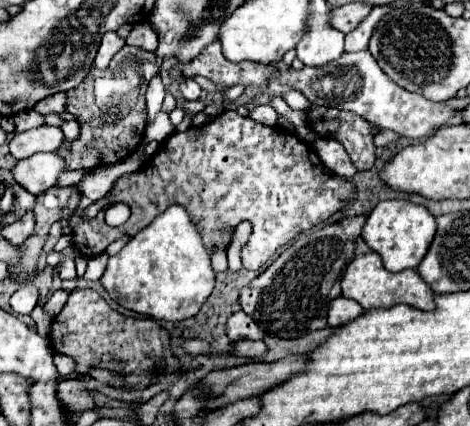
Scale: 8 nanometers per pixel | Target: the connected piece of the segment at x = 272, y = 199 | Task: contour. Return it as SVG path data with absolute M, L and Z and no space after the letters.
M225 110L215 120L207 122L203 126L193 126L185 132L175 132L173 138L169 138L165 142L171 142L171 148L163 146L161 150L157 150L157 154L147 158L145 166L141 166L137 172L123 174L113 184L111 192L107 194L107 198L111 202L121 200L121 202L129 204L131 218L123 226L119 226L119 228L107 226L103 220L103 212L99 212L91 220L83 220L77 212L69 218L69 226L73 230L73 246L77 248L79 256L83 256L83 258L99 256L105 252L105 248L111 242L119 240L123 234L135 236L139 230L149 226L153 222L153 218L159 216L161 212L165 212L171 204L185 204L185 210L189 212L191 220L199 226L199 230L203 234L203 244L209 250L209 254L213 254L223 244L227 244L227 246L231 244L231 240L225 242L225 238L223 238L225 230L229 230L229 234L233 236L239 222L243 222L243 220L251 222L251 234L249 234L249 240L243 244L241 260L243 260L243 268L259 270L277 252L277 248L281 248L283 244L293 240L297 234L311 230L313 226L325 222L335 212L341 212L357 196L355 184L349 182L347 178L331 172L321 162L317 152L313 148L305 148L305 142L301 142L297 136L285 132L283 128L261 126L259 122L255 122L251 118L239 116L235 110Z

